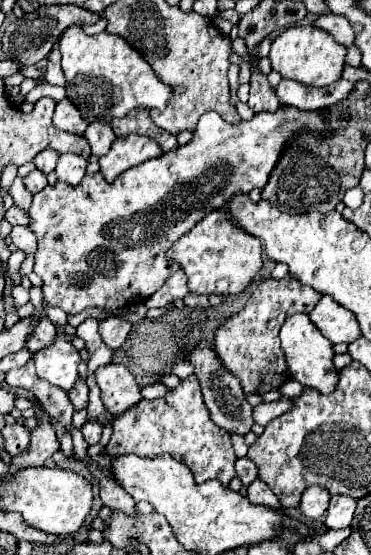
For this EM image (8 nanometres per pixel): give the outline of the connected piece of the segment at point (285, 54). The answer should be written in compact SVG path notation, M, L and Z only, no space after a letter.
M292 26L274 40L268 58L272 62L272 70L280 72L282 78L290 78L306 86L330 86L342 76L344 56L346 48L326 34L326 30L316 26Z

